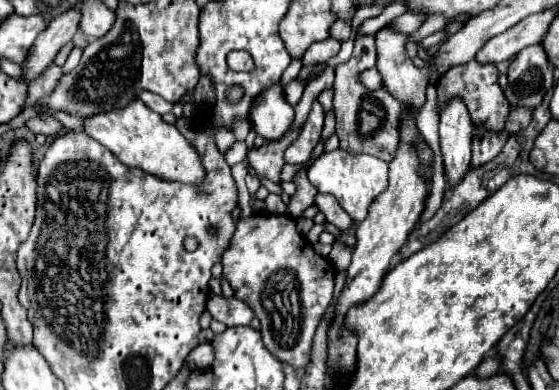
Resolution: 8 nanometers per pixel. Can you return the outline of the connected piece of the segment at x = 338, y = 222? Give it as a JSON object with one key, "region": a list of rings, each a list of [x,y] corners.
{"region":[[[319,194],[317,200],[315,200],[315,204],[325,214],[327,222],[333,222],[339,230],[347,230],[351,226],[351,218],[343,212],[343,208],[335,200],[335,196],[331,196],[331,194]]]}

